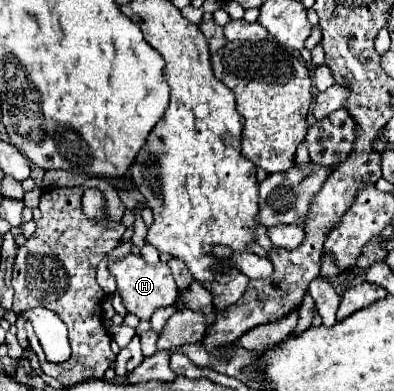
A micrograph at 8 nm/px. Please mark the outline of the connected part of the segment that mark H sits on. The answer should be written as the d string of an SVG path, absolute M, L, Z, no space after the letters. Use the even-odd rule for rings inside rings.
M126 255L120 261L110 263L110 271L116 277L118 283L118 295L122 297L122 303L126 305L126 309L136 315L138 319L150 319L150 315L158 309L158 307L168 307L174 305L178 299L178 287L174 283L172 271L166 263L156 263L156 265L148 265L142 257L138 255Z

